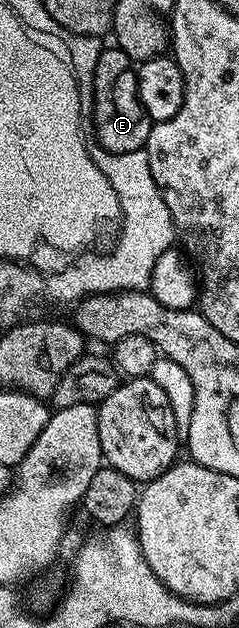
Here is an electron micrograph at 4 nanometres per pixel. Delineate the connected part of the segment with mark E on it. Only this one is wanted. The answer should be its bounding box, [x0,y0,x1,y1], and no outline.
[92,47,153,153]

